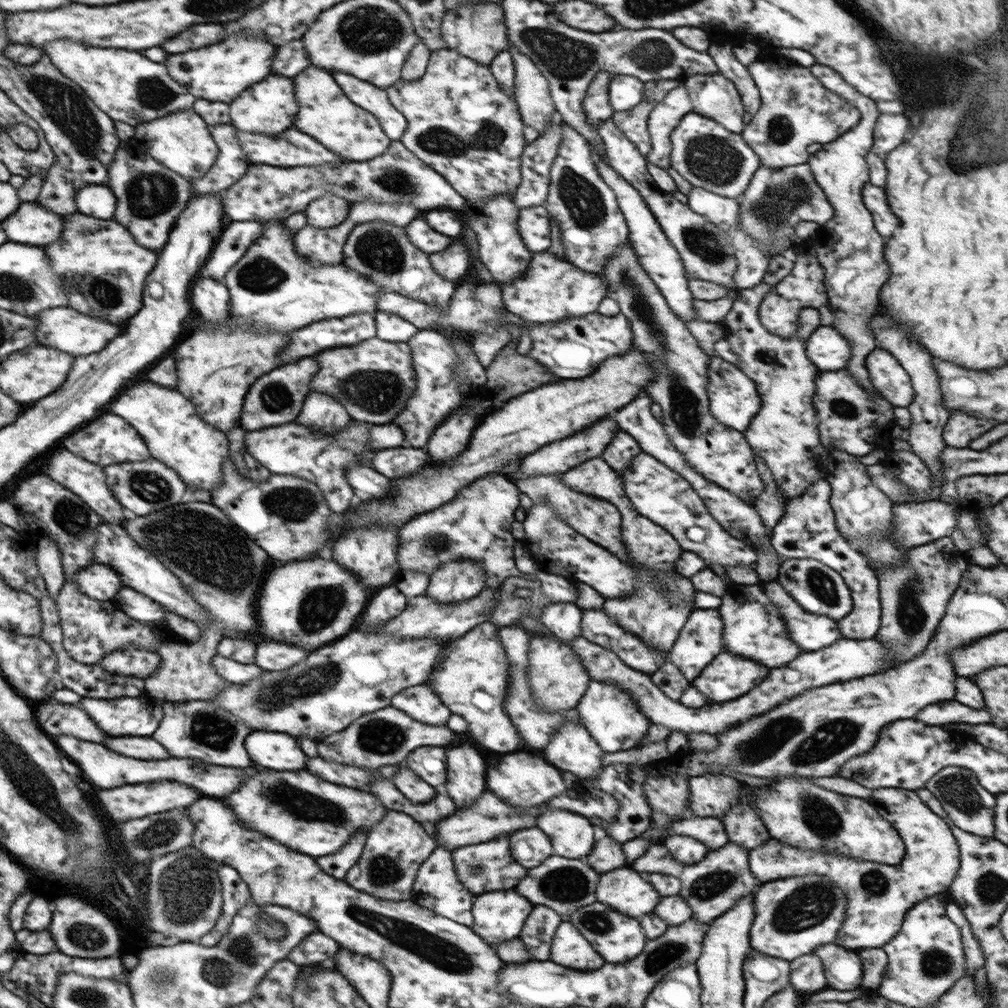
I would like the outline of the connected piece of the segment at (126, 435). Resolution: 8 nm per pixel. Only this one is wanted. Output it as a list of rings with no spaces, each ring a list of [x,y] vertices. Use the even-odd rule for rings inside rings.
[[[103,411],[88,426],[84,426],[82,430],[68,436],[64,440],[64,446],[66,446],[64,449],[71,451],[74,455],[88,459],[88,462],[107,467],[123,462],[143,461],[152,457],[147,444],[144,442],[146,440],[143,439],[143,436],[140,436],[140,433],[134,430],[126,419],[121,418],[120,415]],[[102,414],[106,414],[106,416],[102,416]]]

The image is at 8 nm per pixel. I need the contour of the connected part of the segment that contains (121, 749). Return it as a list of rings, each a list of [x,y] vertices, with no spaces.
[[[110,736],[104,742],[104,746],[122,756],[130,756],[138,760],[166,760],[171,757],[167,748],[160,746],[152,738],[114,738]]]

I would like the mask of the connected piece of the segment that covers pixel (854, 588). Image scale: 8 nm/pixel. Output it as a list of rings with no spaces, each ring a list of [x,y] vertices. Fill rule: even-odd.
[[[826,479],[808,486],[800,496],[791,498],[785,506],[783,517],[771,532],[771,546],[782,559],[810,558],[836,570],[843,576],[846,586],[851,590],[853,609],[837,621],[842,639],[870,639],[880,628],[881,602],[879,599],[879,580],[875,569],[867,565],[864,554],[854,549],[843,539],[835,523],[835,512],[830,504],[832,488]]]

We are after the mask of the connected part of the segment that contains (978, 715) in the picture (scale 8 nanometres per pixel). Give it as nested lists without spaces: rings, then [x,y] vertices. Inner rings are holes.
[[[954,699],[926,706],[920,710],[915,719],[930,726],[942,726],[942,724],[953,726],[962,722],[967,725],[991,724],[991,714],[985,708],[974,710]]]

